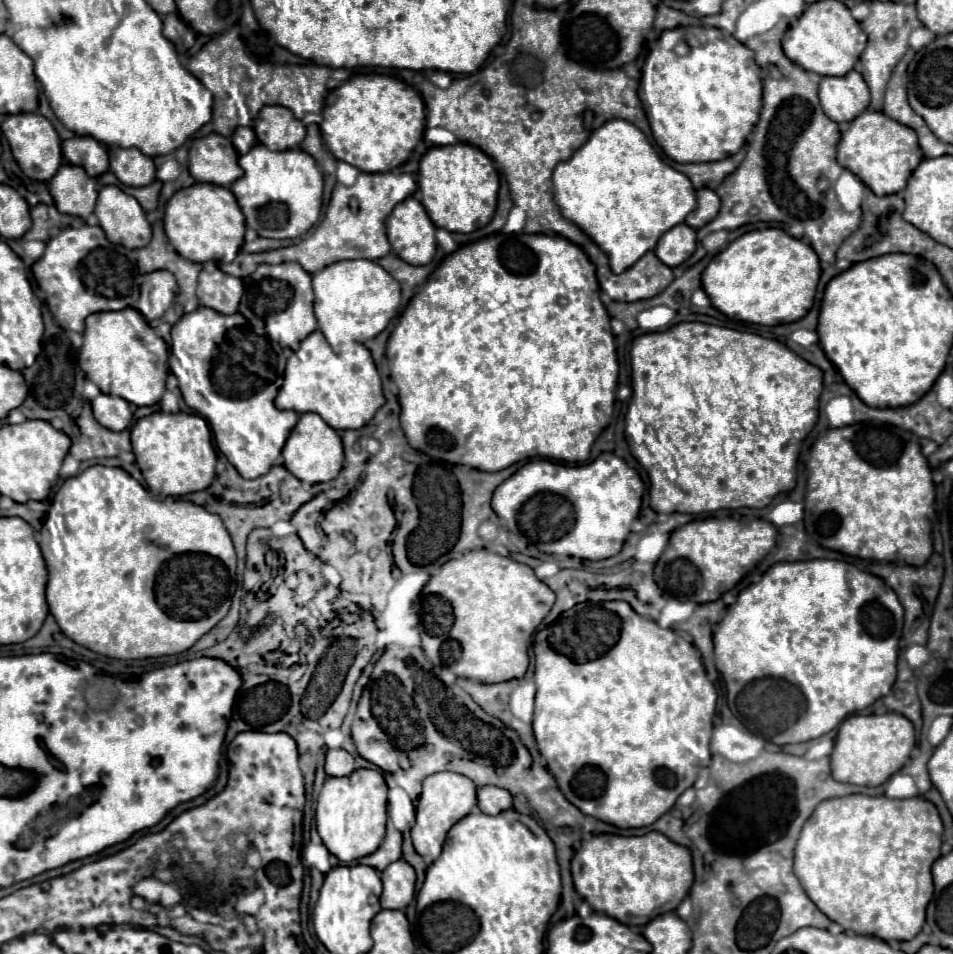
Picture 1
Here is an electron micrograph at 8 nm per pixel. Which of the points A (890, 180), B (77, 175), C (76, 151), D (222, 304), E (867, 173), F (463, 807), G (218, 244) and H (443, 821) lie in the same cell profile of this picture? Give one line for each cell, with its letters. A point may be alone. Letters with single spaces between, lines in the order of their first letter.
A E
B
C
D
F H
G

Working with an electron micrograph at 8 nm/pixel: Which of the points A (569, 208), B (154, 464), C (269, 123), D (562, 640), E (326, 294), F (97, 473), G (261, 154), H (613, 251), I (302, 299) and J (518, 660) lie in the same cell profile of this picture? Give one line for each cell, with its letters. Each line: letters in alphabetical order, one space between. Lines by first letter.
A H
B
C
D
E
F
G
I
J

